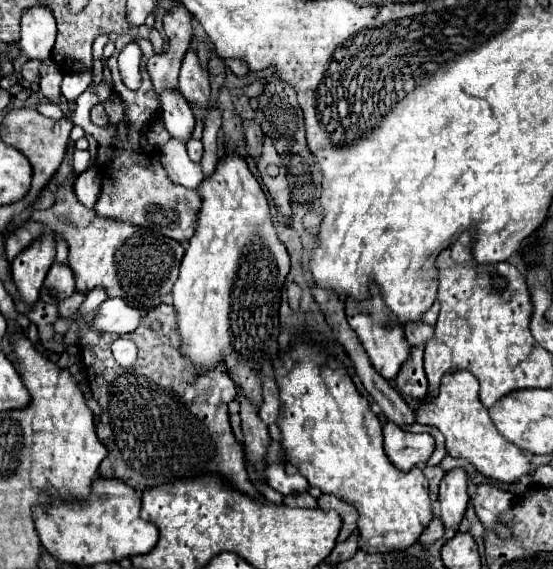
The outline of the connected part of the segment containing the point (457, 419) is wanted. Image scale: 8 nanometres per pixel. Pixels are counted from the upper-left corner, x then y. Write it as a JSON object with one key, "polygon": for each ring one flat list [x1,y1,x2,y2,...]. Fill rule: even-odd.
{"polygon":[[457,371,453,375,445,375,439,387,439,395,427,399,421,409,415,411,417,423,433,425,445,435,447,453,451,457,467,459,483,477,489,481,497,481,501,485,511,485,531,475,533,465,531,459,511,441,507,441,495,429,489,411,479,401,479,383,469,375,469,371]]}

